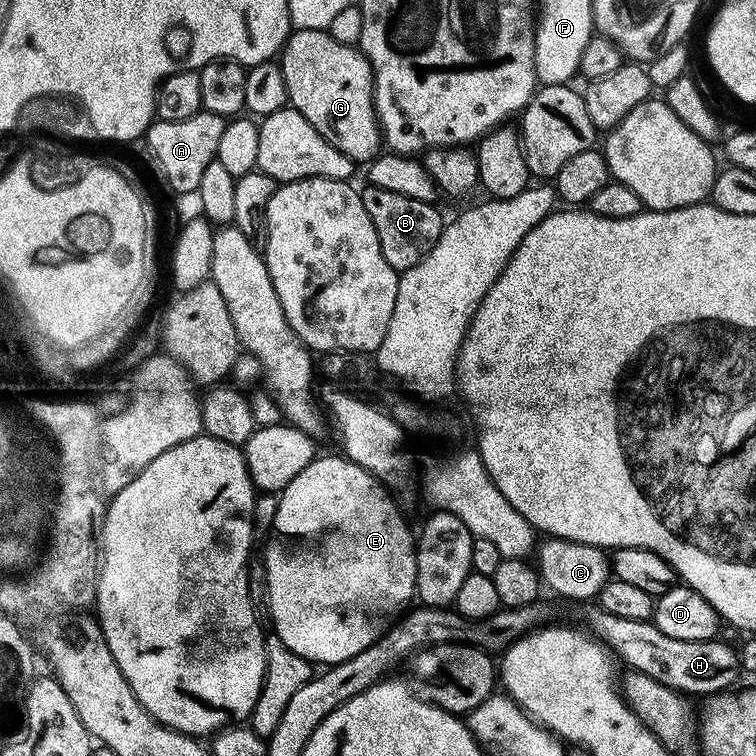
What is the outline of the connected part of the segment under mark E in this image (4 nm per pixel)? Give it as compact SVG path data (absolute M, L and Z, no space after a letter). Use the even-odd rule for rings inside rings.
M343 455L323 456L309 462L279 493L276 517L272 520L272 541L264 552L264 584L268 587L268 612L272 615L273 626L276 627L273 628L274 635L286 642L286 646L290 646L294 654L306 658L313 665L331 666L338 662L346 662L346 658L362 654L362 650L366 650L379 636L384 635L397 617L409 607L408 599L416 596L416 542L413 529L411 532L404 525L404 516L400 508L375 477Z

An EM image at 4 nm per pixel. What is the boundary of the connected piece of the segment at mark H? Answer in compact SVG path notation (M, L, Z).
M592 606L588 612L587 631L609 648L617 661L628 663L634 672L641 672L675 692L689 697L711 697L733 687L736 672L740 670L740 658L737 649L722 642L723 639L703 640L702 642L682 642L682 638L670 638L662 634L655 624L648 620L631 621L607 613L599 606Z

